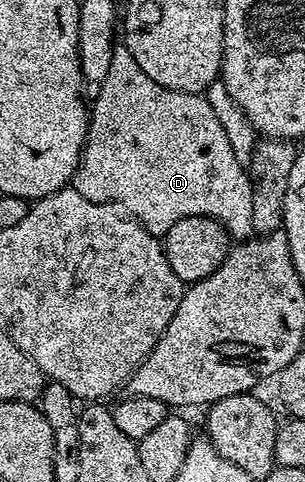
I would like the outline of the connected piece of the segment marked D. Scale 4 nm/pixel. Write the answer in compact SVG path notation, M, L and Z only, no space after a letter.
M123 43L117 44L114 59L110 62L110 71L106 75L106 83L102 83L98 95L91 102L88 138L84 140L84 154L80 156L80 165L76 168L76 175L72 178L70 185L71 188L78 191L78 195L82 195L94 203L119 205L120 208L132 214L143 229L150 231L150 235L155 237L163 238L164 233L170 231L170 227L174 227L174 223L178 223L178 219L186 219L190 215L214 219L228 232L228 236L233 242L243 243L253 236L252 180L248 178L247 168L238 165L233 148L230 147L230 142L226 139L226 134L222 131L222 126L218 123L218 118L214 115L213 108L210 107L206 97L199 93L170 91L166 87L154 83L154 79L150 79L150 75L146 75L146 71L142 71L142 67L138 67L138 63L134 63L134 55L130 55L130 51Z

